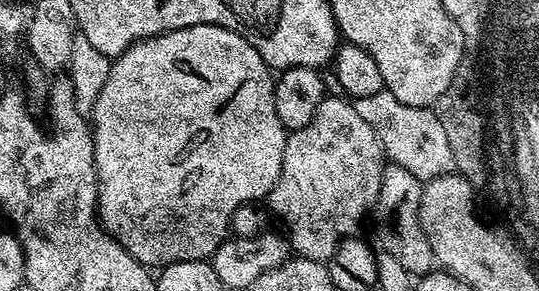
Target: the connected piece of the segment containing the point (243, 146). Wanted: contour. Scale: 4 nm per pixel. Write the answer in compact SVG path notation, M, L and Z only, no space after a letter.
M202 24L172 32L162 32L148 40L138 40L111 61L109 78L97 94L97 102L89 117L91 137L95 147L95 173L99 187L99 223L134 260L146 268L162 270L177 262L190 260L210 261L217 249L227 241L231 227L231 215L243 204L262 201L273 190L281 174L281 158L285 154L285 142L289 132L281 118L277 118L275 105L275 80L272 69L263 61L263 56L241 34L225 30L221 26Z

